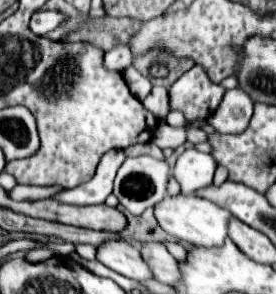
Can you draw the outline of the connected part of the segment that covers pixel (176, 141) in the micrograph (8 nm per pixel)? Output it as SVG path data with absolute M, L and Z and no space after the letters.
M164 120L160 121L155 131L153 131L151 141L161 149L165 149L165 147L181 147L187 141L185 139L185 127L183 129L173 129Z

